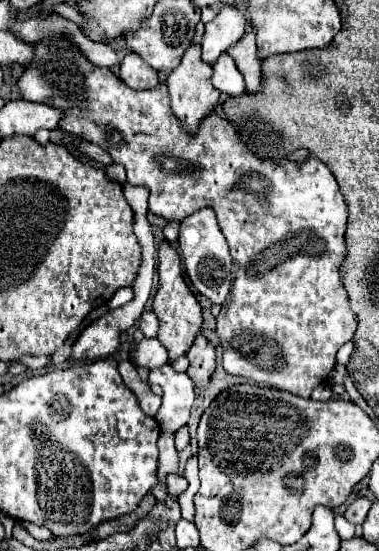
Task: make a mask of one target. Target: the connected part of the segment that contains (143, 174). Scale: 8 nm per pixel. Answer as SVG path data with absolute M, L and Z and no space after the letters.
M63 37L47 39L33 49L35 59L19 79L23 99L61 109L65 113L59 125L63 131L85 137L109 151L113 161L127 169L131 185L149 187L149 209L155 215L181 221L203 207L213 207L217 213L233 257L233 285L217 315L225 371L309 397L319 383L327 381L337 349L353 337L357 327L357 315L349 307L349 297L339 275L339 267L347 255L347 205L327 165L313 155L305 163L261 159L241 139L237 129L217 113L203 119L197 135L187 135L171 113L165 83L145 91L131 89L111 69L89 65L81 51Z

